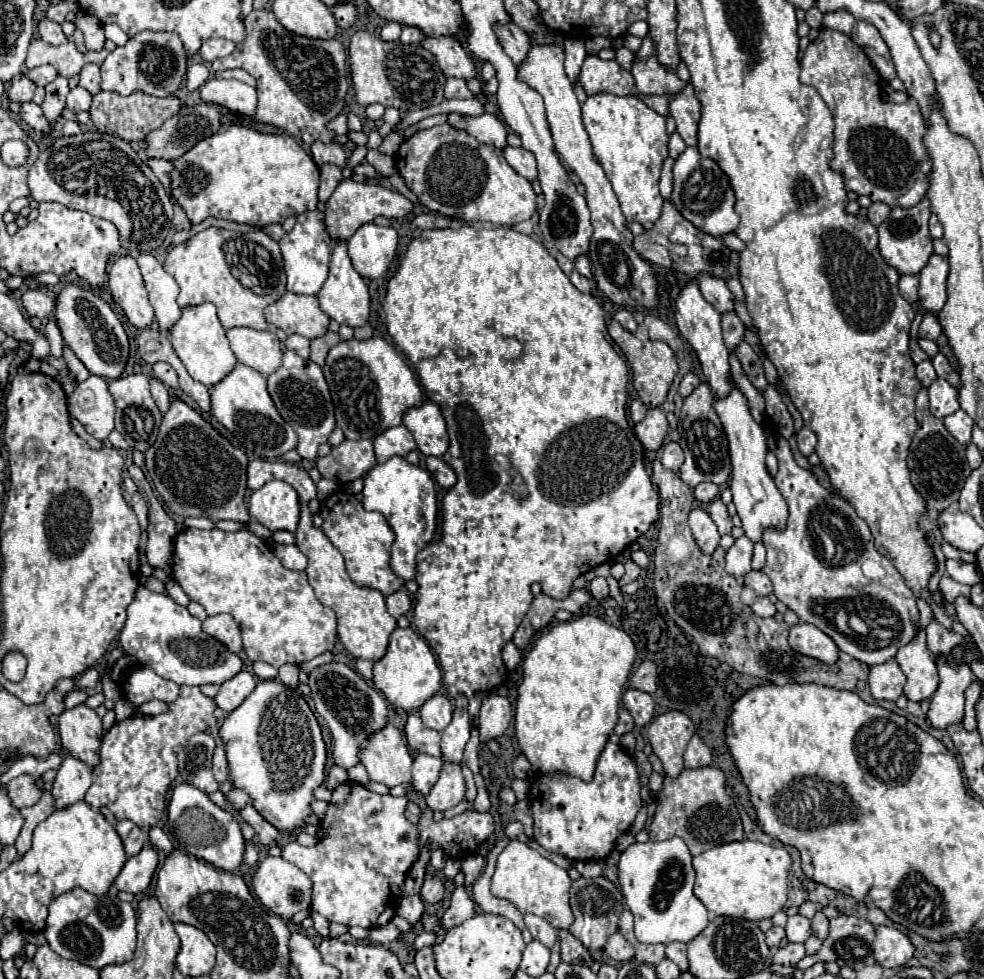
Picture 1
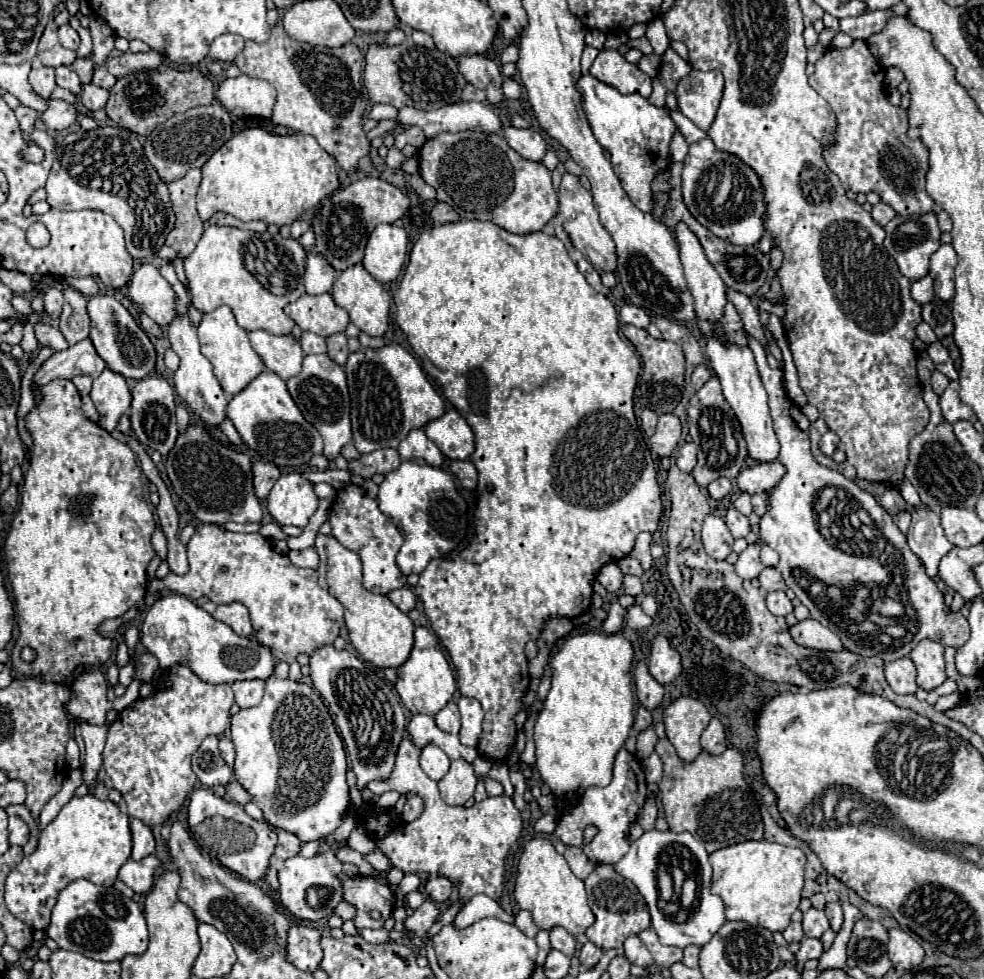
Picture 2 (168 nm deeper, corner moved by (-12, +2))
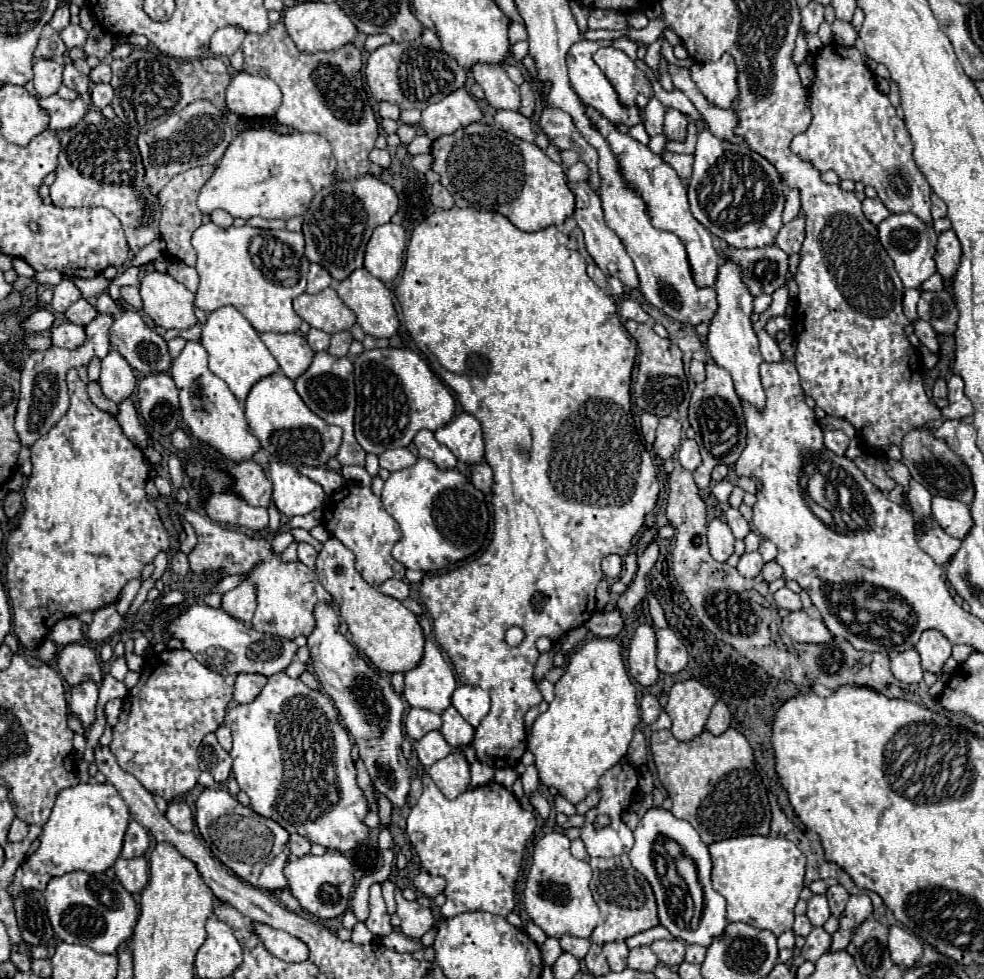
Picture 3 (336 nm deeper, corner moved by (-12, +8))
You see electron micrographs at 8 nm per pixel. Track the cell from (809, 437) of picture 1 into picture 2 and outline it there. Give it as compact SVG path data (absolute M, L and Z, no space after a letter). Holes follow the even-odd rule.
M829 430L827 434L823 434L823 438L821 438L821 442L819 442L819 448L821 448L821 452L823 452L825 456L833 456L833 452L837 450L837 444L839 444L839 436Z

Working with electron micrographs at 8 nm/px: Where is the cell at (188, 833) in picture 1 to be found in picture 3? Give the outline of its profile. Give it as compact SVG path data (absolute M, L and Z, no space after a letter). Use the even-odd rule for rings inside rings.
M205 788L197 798L195 822L213 856L219 858L227 868L231 868L239 878L263 890L287 888L283 866L289 858L287 852L289 832L281 828L277 822L259 816L255 810L247 806L241 806L239 800L233 798L227 790L213 788Z

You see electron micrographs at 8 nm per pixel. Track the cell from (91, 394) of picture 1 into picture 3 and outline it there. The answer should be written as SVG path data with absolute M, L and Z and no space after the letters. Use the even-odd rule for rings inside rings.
M111 350L103 360L101 360L101 376L99 376L99 386L103 394L113 400L115 404L121 404L127 400L133 390L135 390L135 376L133 368L123 360L123 356L115 350Z

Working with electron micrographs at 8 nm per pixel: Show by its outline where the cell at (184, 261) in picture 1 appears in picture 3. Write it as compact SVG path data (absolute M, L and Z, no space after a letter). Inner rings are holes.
M213 222L201 224L193 232L193 248L197 252L195 270L199 272L199 288L195 294L195 306L213 312L221 306L235 306L257 332L297 332L301 318L295 314L291 300L305 292L305 278L291 286L275 286L271 280L263 278L261 270L253 266L249 256L249 242L261 230L249 224L235 228L219 228Z

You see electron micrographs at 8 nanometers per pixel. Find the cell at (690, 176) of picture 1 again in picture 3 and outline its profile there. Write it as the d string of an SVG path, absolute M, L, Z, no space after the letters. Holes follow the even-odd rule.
M709 130L699 132L693 156L693 176L687 184L693 216L711 230L713 236L725 240L729 246L759 248L773 244L775 234L783 226L781 212L785 204L783 184L777 170L745 144L731 144L713 136ZM717 180L729 180L727 188L719 196Z

